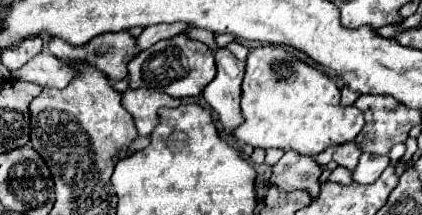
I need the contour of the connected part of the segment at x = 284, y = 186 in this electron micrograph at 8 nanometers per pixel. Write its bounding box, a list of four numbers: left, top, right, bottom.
[271,150,323,196]

